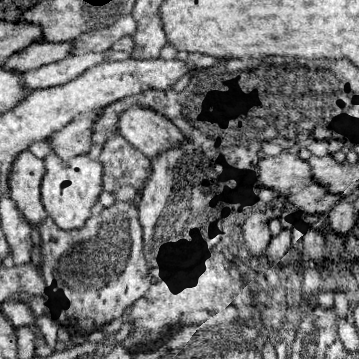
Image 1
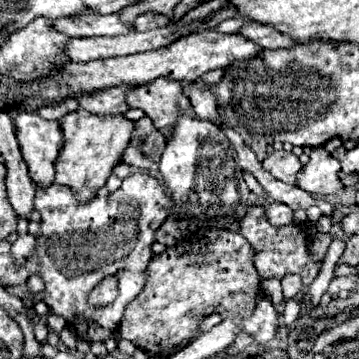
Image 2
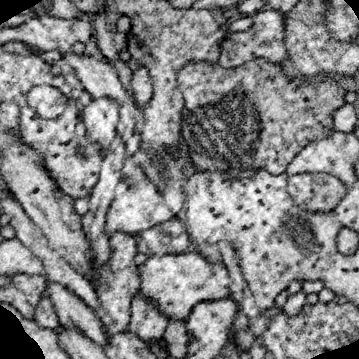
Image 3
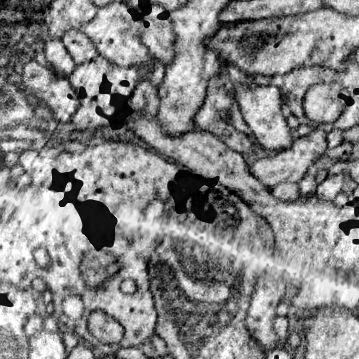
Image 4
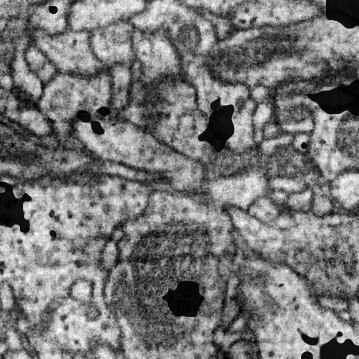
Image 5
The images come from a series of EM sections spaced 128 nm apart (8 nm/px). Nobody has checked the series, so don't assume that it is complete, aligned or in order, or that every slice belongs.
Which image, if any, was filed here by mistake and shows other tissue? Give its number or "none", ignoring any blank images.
none

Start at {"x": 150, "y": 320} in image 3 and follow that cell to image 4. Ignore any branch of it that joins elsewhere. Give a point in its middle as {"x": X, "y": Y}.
{"x": 80, "y": 48}

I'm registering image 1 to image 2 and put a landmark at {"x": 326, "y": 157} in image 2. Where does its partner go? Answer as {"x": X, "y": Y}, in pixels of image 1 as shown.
{"x": 323, "y": 153}

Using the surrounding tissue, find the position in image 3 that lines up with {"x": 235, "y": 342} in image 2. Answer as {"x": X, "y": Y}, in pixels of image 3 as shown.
{"x": 293, "y": 42}

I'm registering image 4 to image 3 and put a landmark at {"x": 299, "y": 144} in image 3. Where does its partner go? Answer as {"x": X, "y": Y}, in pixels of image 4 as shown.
{"x": 159, "y": 288}

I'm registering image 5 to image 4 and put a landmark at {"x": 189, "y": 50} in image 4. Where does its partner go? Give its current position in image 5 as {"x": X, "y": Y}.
{"x": 158, "y": 73}

